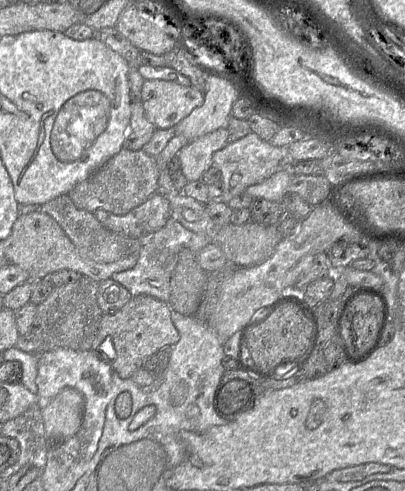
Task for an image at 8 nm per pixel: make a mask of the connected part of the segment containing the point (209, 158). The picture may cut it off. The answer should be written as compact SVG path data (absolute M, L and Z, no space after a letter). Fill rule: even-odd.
M221 127L190 141L179 152L180 171L188 182L200 180L202 174L213 165L213 155L229 143L229 131Z

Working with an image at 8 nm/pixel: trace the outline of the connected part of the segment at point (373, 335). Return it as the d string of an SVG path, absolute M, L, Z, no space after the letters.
M361 294L348 305L341 321L341 332L353 356L365 355L376 344L383 320L384 304L374 295Z

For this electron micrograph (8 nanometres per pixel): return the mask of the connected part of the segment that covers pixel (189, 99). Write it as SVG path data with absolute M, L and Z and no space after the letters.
M145 80L141 101L150 122L157 129L177 125L204 102L204 93L194 86L167 80Z

